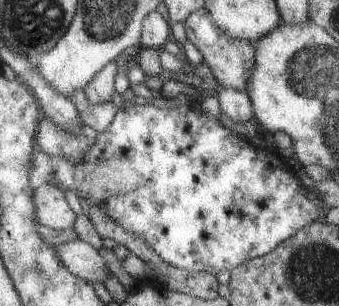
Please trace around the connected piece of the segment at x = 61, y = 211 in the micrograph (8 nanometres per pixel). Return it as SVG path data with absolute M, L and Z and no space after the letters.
M43 184L34 189L32 199L34 199L36 221L41 226L58 231L74 227L76 213L72 211L70 203L59 187Z

